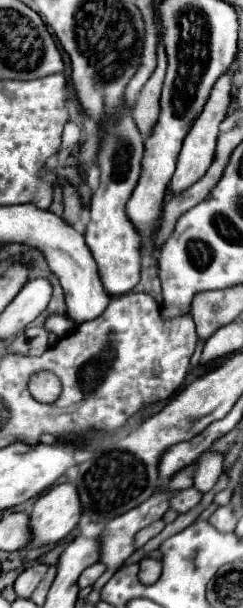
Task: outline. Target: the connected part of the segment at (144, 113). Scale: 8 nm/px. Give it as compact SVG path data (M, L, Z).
M158 46L158 66L154 70L154 74L150 76L150 80L146 82L146 86L142 88L140 96L138 96L138 104L132 110L132 116L140 128L142 134L150 132L152 126L158 120L160 114L160 90L162 90L162 82L164 82L164 74L166 74L166 52L164 46Z

